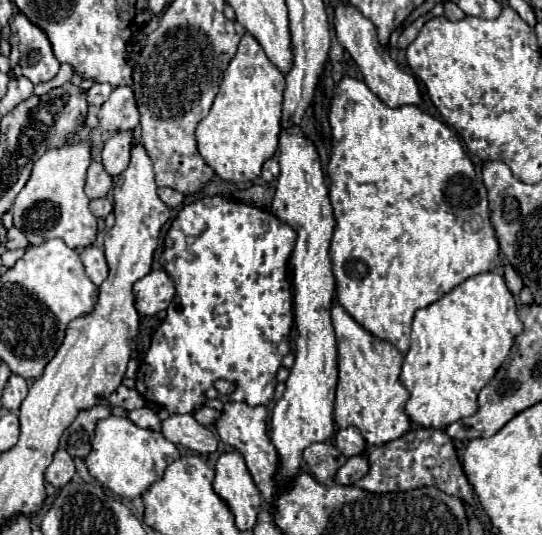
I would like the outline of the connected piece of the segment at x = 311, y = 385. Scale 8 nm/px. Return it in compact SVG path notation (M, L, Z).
M290 126L284 128L280 134L280 152L278 152L278 162L280 162L280 176L278 176L278 184L276 184L276 194L272 200L272 212L286 224L290 224L296 234L296 246L290 257L289 263L292 265L293 278L293 309L294 309L294 325L298 332L298 338L295 346L295 361L290 376L286 380L286 388L282 398L276 402L274 410L272 410L272 430L270 430L270 438L272 444L276 446L278 454L280 454L280 470L278 470L278 484L286 486L290 482L290 478L294 478L300 472L302 466L302 452L308 444L312 442L324 442L332 436L334 432L334 390L336 390L336 382L338 382L338 352L336 352L336 338L334 338L334 328L332 328L332 320L330 320L330 308L332 308L332 298L334 298L334 288L336 288L336 280L332 274L332 266L330 266L330 240L332 240L332 232L336 226L334 220L334 210L328 198L328 184L322 172L322 164L320 164L320 156L316 152L316 146L312 140L308 140L302 132L300 126Z

